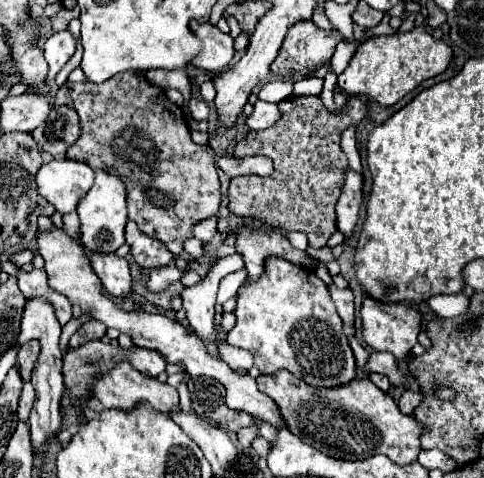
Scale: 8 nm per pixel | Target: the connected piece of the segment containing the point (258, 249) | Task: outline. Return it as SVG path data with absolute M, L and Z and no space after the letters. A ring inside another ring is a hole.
M237 229L237 251L243 255L249 281L253 283L259 275L263 275L263 259L267 259L267 255L279 255L281 259L307 269L317 267L317 259L313 259L307 251L295 249L281 231Z

